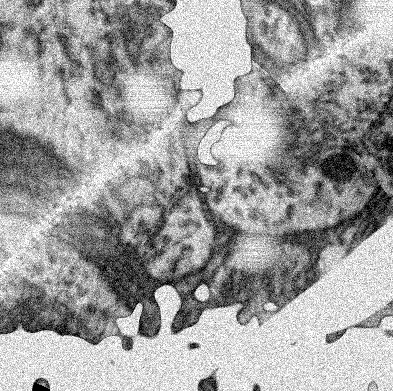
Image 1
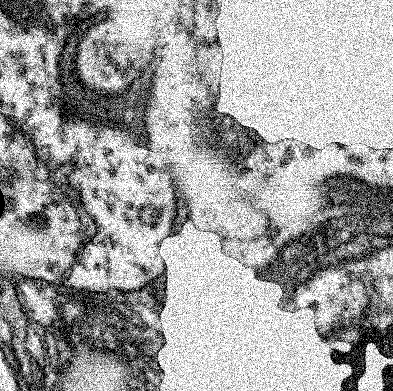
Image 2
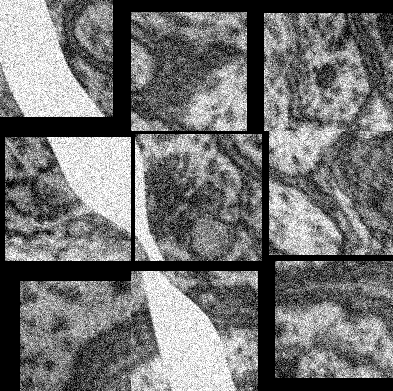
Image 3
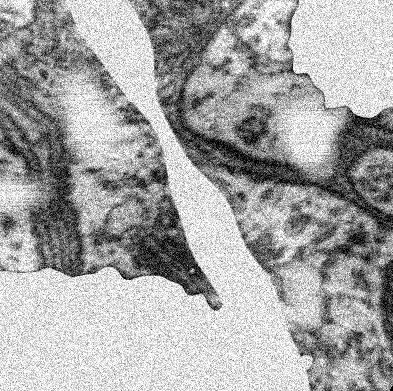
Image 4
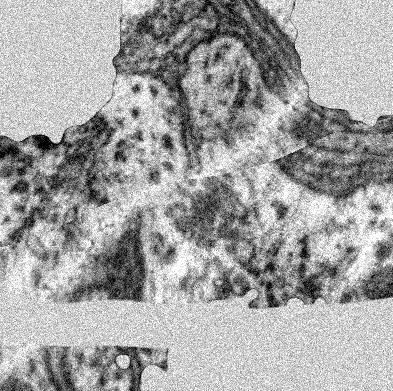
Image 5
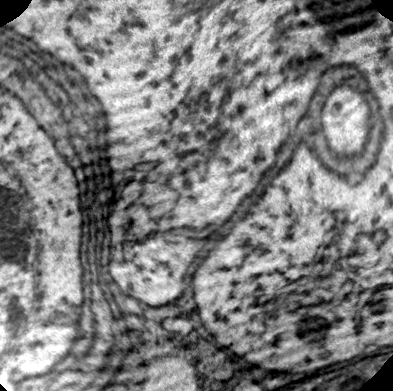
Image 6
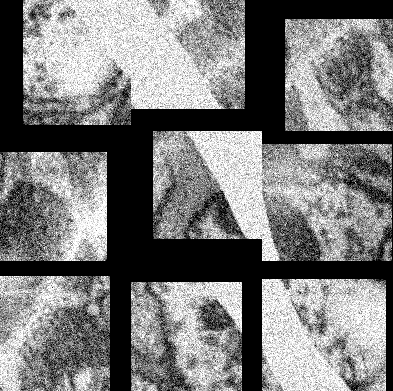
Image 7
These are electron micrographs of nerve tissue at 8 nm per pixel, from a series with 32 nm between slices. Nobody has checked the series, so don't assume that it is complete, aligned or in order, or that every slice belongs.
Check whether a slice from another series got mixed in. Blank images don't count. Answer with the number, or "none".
7

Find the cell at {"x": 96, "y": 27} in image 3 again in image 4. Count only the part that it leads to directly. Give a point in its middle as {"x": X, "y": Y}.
{"x": 386, "y": 178}

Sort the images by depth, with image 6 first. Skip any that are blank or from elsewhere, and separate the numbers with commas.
6, 1, 5, 3, 2, 4

